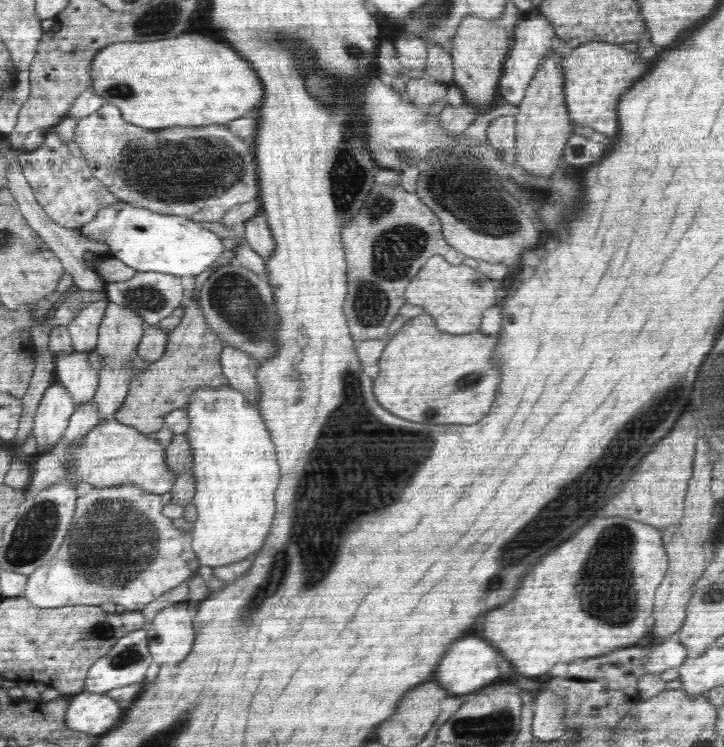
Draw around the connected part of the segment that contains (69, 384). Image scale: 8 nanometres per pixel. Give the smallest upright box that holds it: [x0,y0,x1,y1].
[55,352,99,407]

